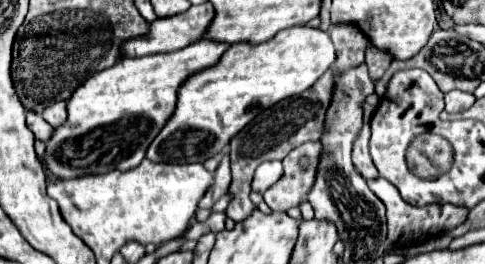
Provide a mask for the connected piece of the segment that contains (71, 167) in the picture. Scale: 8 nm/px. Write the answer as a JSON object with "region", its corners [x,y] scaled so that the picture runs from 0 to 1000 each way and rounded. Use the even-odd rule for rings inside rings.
{"region":[[[404,155],[355,201],[252,223],[210,277],[186,284],[140,375],[140,443],[128,473],[111,481],[95,542],[95,640],[115,678],[206,663],[243,640],[243,580],[252,648],[280,633],[297,602],[309,534],[359,420],[367,322],[392,277],[441,246],[470,178],[445,155]]]}

